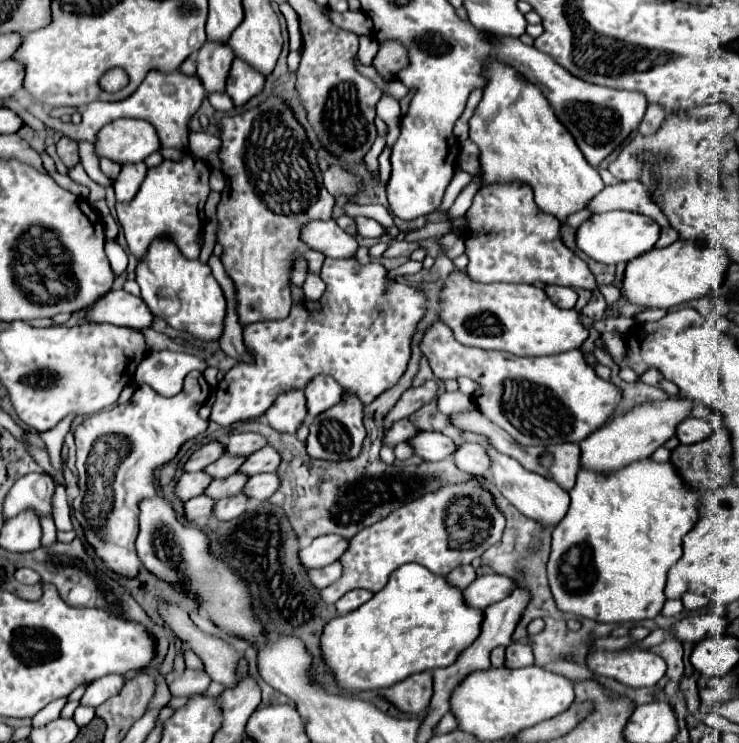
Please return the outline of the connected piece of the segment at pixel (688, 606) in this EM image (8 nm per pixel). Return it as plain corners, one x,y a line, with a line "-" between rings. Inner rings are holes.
684,593
682,595
682,603
686,611
696,611
708,605
708,599
704,595
694,595
694,593

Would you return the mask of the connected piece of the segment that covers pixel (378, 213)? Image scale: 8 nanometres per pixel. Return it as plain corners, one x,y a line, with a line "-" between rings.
350,203
350,205
346,205
346,213
352,215
352,217
358,217
360,215
372,218
386,228
394,225
392,214
382,205
361,206

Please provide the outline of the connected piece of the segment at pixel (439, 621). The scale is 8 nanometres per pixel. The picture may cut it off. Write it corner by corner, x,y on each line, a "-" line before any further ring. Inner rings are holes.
408,563
398,567
390,575
386,587
378,591
368,603
326,623
320,647
326,665
332,669
338,685
344,691
386,689
414,673
452,665
458,655
478,639
482,621
484,611
466,605
460,587
452,587
444,575
436,575
422,565

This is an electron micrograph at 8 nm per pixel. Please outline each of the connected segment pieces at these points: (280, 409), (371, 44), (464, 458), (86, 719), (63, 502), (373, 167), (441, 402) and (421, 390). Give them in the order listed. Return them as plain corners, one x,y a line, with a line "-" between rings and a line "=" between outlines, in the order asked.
296,389
296,391
286,391
284,395
278,395
276,403
272,403
272,407
266,411
266,419
276,431
296,433
296,429
306,419
304,391
=
362,35
359,36
359,49
358,49
358,59
364,65
371,65
372,61
378,51
378,42
374,36
=
478,443
460,445
458,451
454,453
454,463
462,471
468,471
468,473
474,473
474,475
486,475
490,471
490,465
492,465
490,455
=
80,705
80,707
76,709
76,713
74,713
74,721
76,721
76,725
78,725
78,727
88,725
88,723
94,719
94,713
96,713
96,709
94,709
94,707
=
55,483
55,493
52,498
53,517
56,529
67,532
73,530
71,507
68,504
66,490
=
378,135
378,139
376,139
374,145
372,145
372,149
370,149
370,151
366,153
366,157
364,157
366,167
368,167
368,171
370,171
372,175
378,173
378,155
380,155
382,147
384,147
384,143
382,143
382,135
=
444,391
444,393
440,393
440,395
438,395
436,403
438,403
438,409
440,409
442,413
458,413
458,411
468,411
470,407
472,407
472,409
476,409
474,401
472,401
470,397
466,397
466,395
462,395
460,391
454,391
454,393
=
426,381
426,383
424,383
422,387
418,387
418,389
408,389
408,391
404,391
404,395
398,399
396,407
392,407
392,411
388,411
384,429
390,431
390,427
392,427
396,421
410,417
416,409
420,409
424,403
430,403
436,395
438,395
438,385
436,385
436,381

